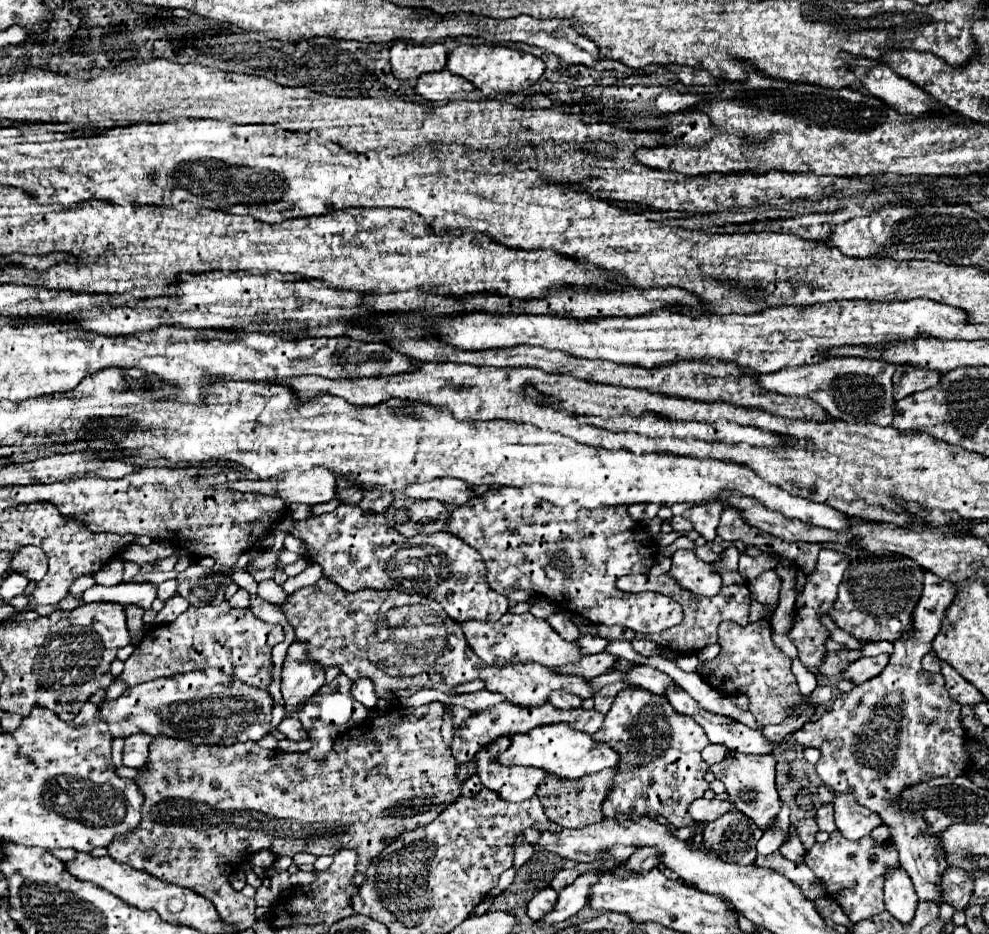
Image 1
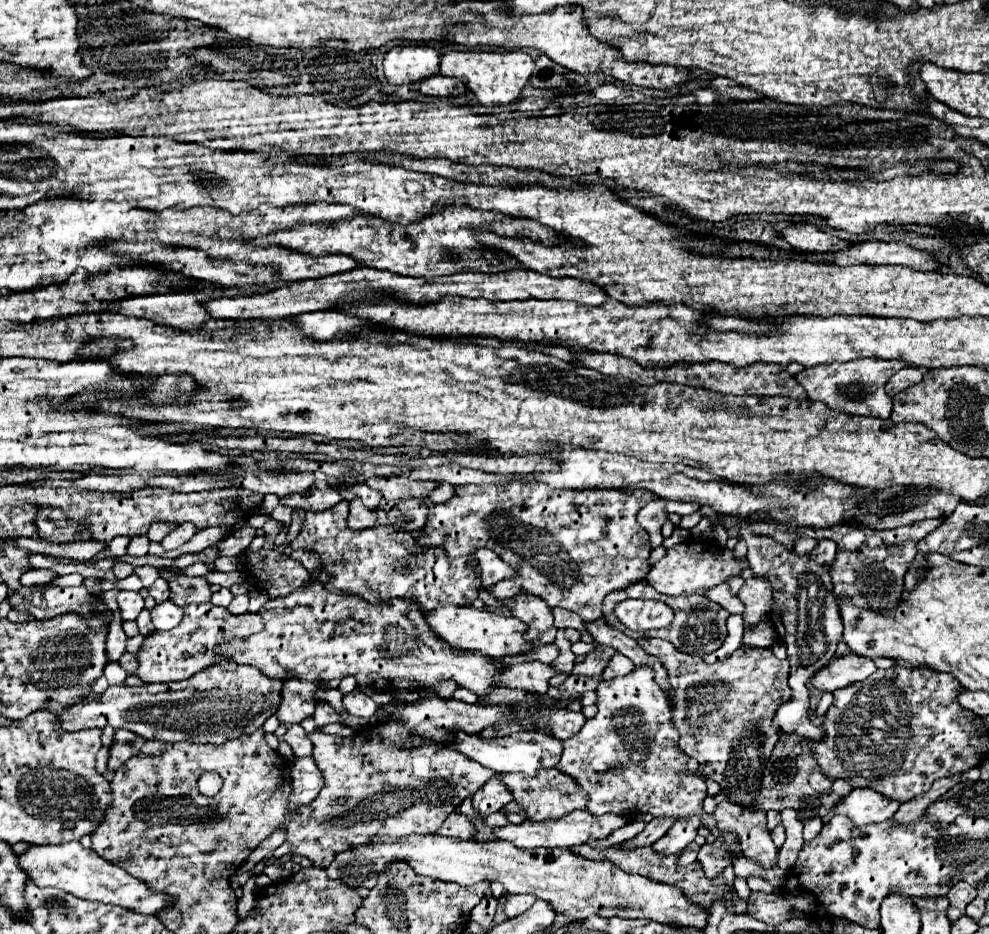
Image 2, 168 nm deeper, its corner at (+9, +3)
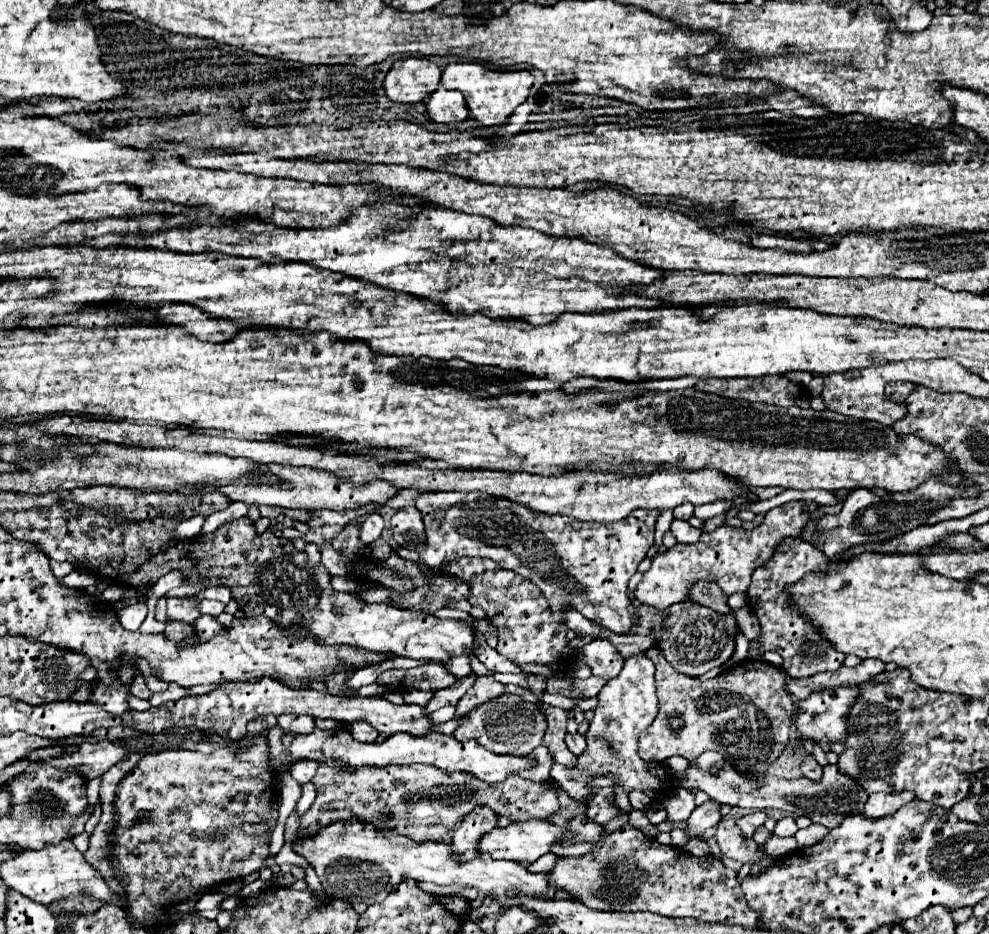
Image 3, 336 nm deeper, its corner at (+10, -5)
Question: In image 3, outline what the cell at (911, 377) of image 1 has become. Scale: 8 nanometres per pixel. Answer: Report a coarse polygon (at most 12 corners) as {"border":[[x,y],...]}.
{"border":[[889,383],[885,397],[903,403],[915,389],[913,383]]}

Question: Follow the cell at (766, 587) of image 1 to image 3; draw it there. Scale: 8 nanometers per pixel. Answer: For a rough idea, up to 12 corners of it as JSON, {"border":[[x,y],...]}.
{"border":[[657,647],[659,713],[641,759],[719,751],[759,777],[785,751],[783,669],[745,659],[713,679]]}

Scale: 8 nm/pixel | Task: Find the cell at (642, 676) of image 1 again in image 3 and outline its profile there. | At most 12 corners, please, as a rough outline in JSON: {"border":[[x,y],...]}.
{"border":[[595,639],[577,657],[593,675],[621,673],[623,657],[611,641]]}

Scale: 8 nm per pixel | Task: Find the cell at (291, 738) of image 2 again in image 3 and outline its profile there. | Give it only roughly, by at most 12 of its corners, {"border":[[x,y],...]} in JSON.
{"border":[[301,759],[291,765],[291,775],[299,783],[309,783],[317,763]]}

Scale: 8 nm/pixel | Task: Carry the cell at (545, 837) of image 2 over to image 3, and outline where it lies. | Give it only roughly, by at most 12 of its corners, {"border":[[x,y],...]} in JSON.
{"border":[[549,821],[495,827],[479,841],[493,859],[533,863],[569,829]]}

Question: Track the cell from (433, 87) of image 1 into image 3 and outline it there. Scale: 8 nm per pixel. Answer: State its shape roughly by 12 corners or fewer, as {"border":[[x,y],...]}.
{"border":[[439,87],[427,113],[437,123],[469,117],[463,95]]}

